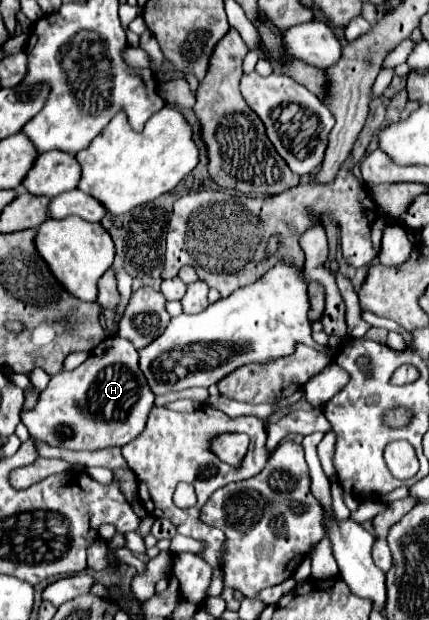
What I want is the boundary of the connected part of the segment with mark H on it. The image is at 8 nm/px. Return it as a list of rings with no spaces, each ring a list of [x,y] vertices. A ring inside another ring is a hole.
[[[113,335],[101,341],[101,345],[91,351],[91,357],[77,369],[51,377],[47,389],[41,391],[37,405],[21,413],[21,421],[29,429],[31,437],[53,447],[97,451],[123,447],[133,441],[133,437],[145,429],[149,409],[155,407],[153,401],[155,395],[139,369],[137,349],[131,341]]]

